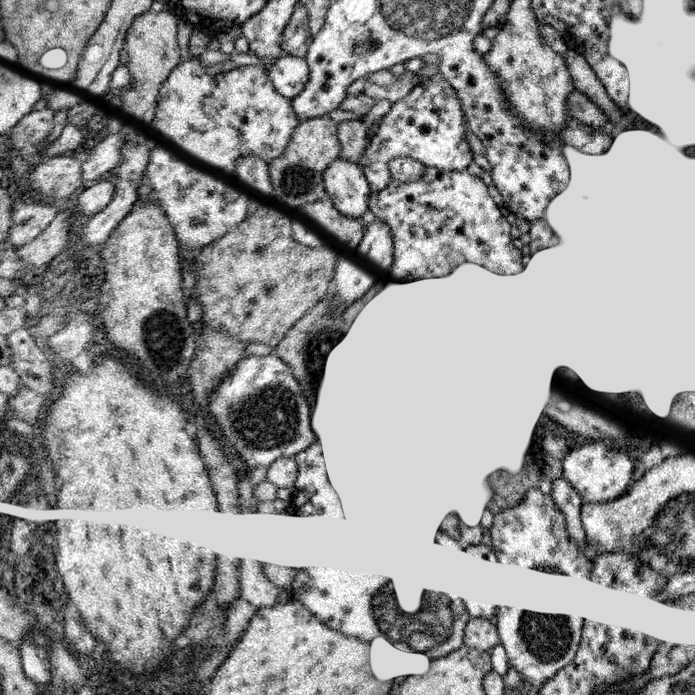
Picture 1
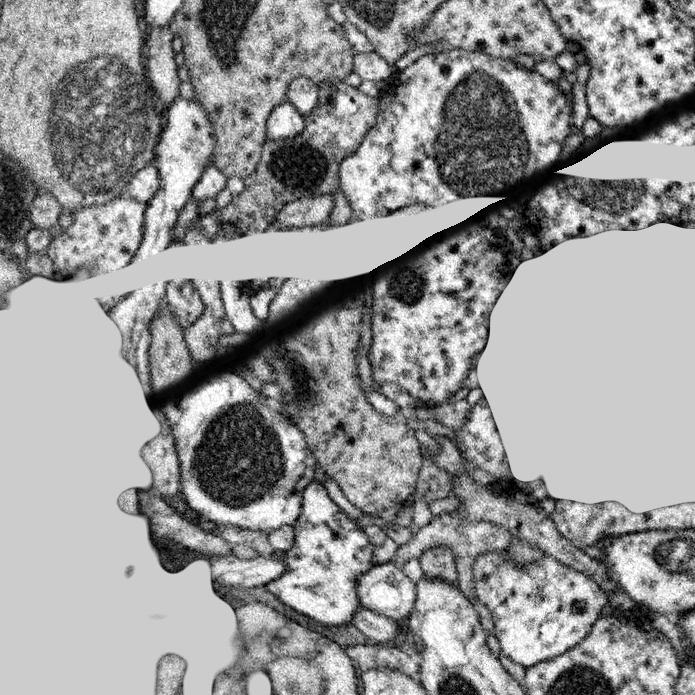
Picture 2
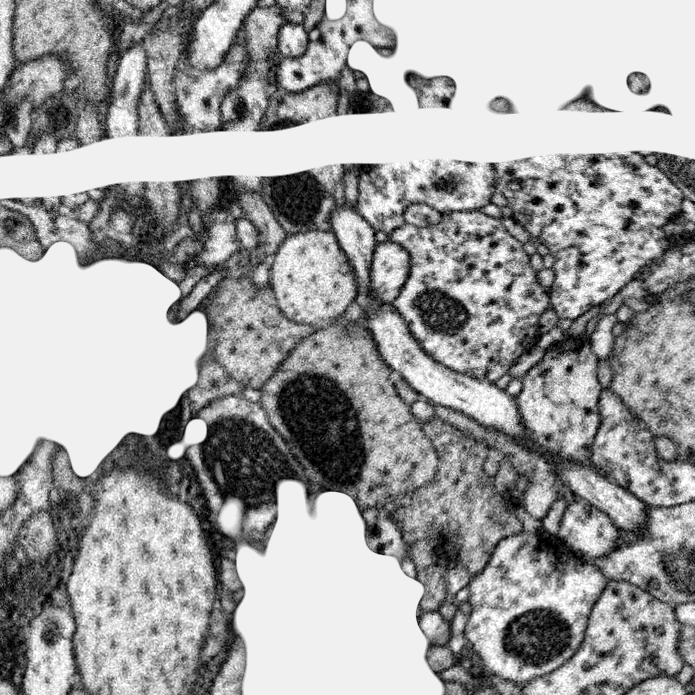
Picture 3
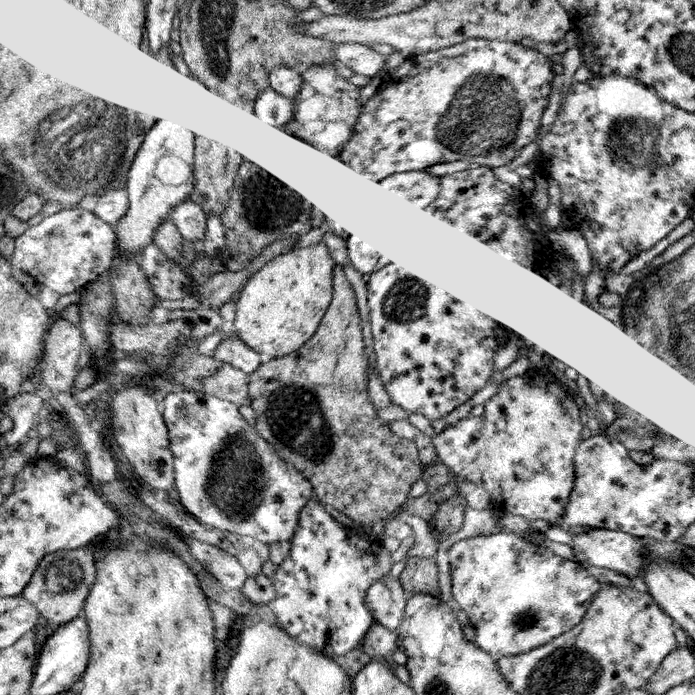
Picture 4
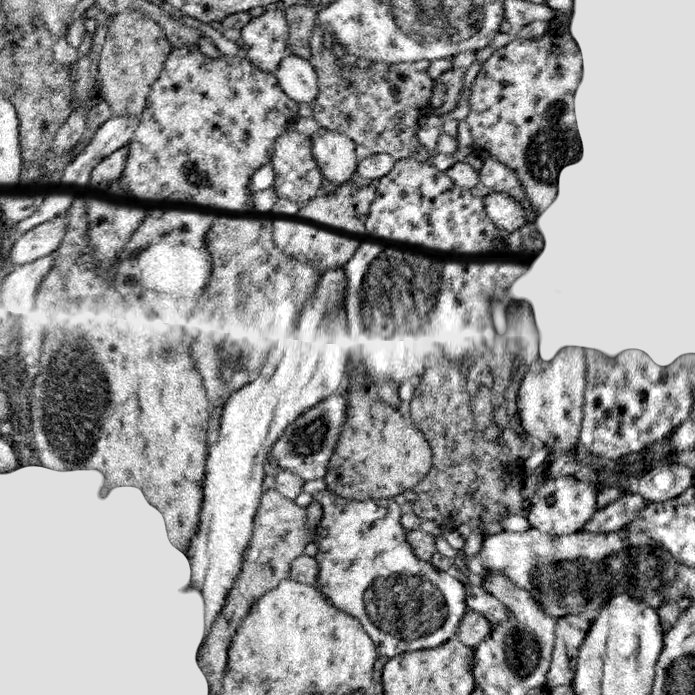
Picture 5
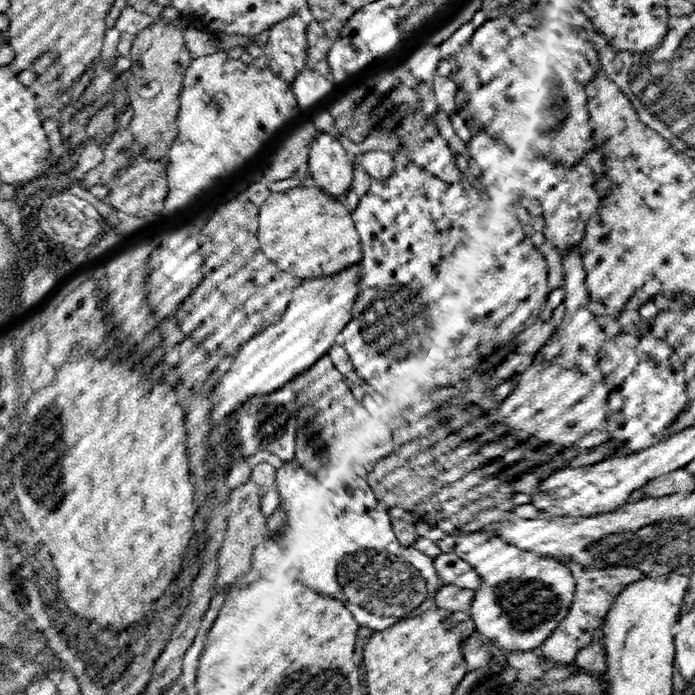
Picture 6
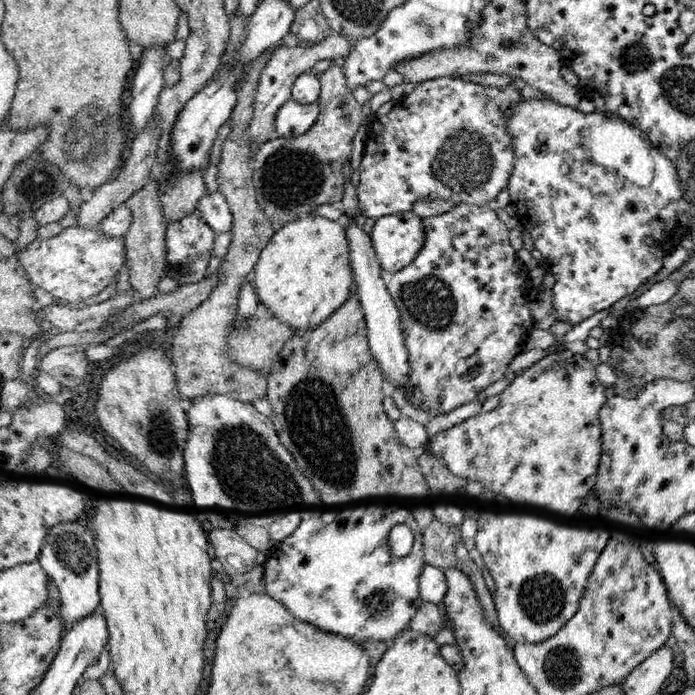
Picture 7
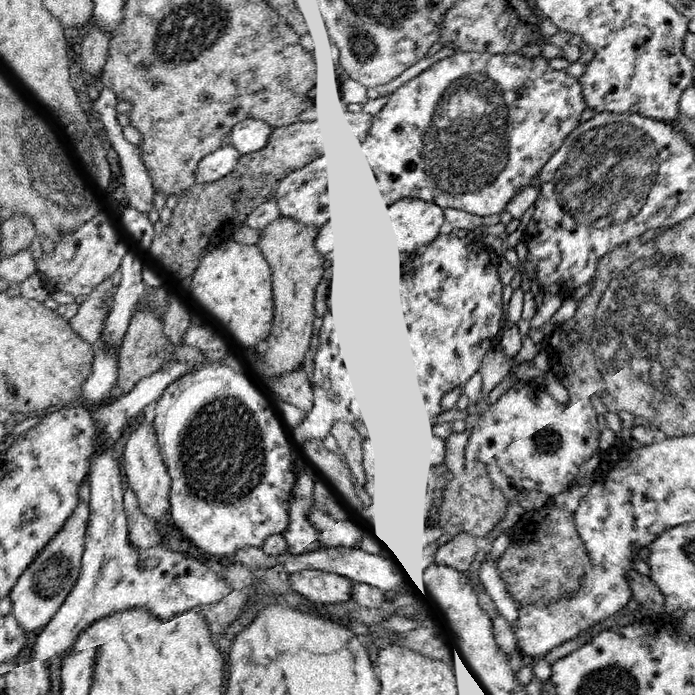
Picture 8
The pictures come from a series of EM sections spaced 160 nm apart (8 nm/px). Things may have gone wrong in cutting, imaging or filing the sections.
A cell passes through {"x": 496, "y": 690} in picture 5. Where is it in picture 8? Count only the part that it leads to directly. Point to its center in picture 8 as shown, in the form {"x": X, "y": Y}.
{"x": 638, "y": 493}

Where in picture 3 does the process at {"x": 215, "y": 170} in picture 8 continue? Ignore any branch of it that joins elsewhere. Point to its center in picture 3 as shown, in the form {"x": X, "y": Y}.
{"x": 592, "y": 197}

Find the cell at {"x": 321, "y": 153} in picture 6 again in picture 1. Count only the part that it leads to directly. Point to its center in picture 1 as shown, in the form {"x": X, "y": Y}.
{"x": 347, "y": 184}

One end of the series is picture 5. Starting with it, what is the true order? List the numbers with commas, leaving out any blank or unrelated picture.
5, 6, 1, 3, 7, 4, 2, 8

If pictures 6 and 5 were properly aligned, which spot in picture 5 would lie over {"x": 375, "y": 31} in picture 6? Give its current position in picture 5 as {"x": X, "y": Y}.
{"x": 360, "y": 7}

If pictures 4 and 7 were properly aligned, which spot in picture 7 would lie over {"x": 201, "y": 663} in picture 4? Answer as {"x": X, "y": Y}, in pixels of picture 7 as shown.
{"x": 200, "y": 646}

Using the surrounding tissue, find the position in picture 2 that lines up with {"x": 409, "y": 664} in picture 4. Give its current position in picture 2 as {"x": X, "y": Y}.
{"x": 430, "y": 666}

